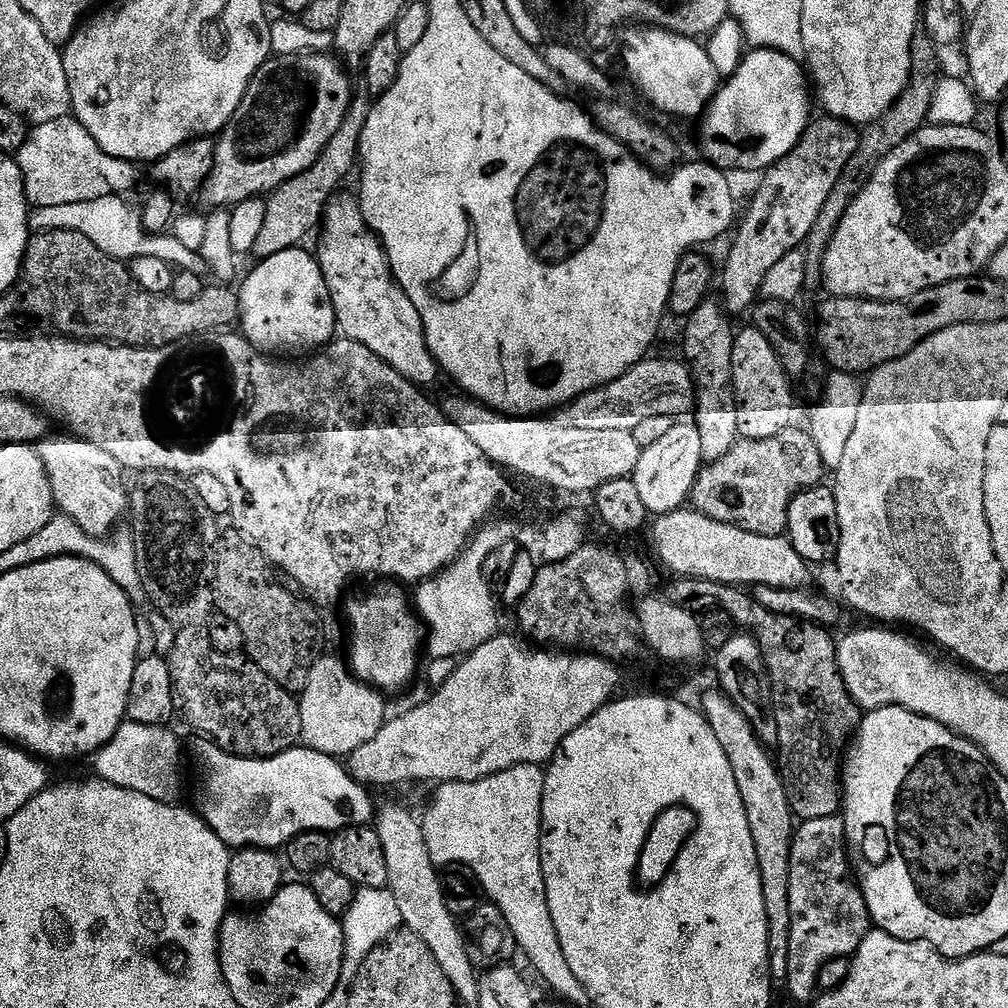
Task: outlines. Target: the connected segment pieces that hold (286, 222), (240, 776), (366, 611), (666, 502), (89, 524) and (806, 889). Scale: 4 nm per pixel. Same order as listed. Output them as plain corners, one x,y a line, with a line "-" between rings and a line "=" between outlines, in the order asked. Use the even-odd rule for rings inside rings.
349,111
338,126
334,138
330,138
326,150
322,150
318,162
314,162
312,166
290,178
290,182
286,182
267,197
266,219
262,230
258,233
258,242
254,249
255,255
258,254
260,260
270,258
270,254
278,254
282,250
301,247
305,243
304,239
321,227
329,200
337,195
341,187
339,184
347,178
348,171
351,168
353,171
357,167
364,117
363,111
=
200,738
196,744
196,752
200,755
200,772
204,775
204,781
200,784
200,808
199,815
203,816
205,822
214,830
214,834
218,834
218,838
222,838
222,842
228,845
229,849
239,850
241,848
270,848
273,850
283,849
292,843
296,836
302,835
304,832
324,832
327,834
335,834
342,832
346,828
362,828
371,825
374,820
374,806
372,808
371,791
356,790
360,792
352,792
353,785
351,783
344,784
346,781
345,769
335,757
322,754
313,748
297,746
291,748
290,751
283,752
280,755
272,756
268,760
254,760
251,756
232,756
226,750
222,750
217,744
212,743
207,738
=
382,580
354,597
348,608
348,624
352,627
350,667
357,678
384,694
391,688
406,687
416,676
420,652
422,656
422,621
409,597
408,600
404,597
403,590
397,581
-
370,600
372,603
368,602
=
677,422
674,430
666,434
654,446
643,449
638,466
630,479
638,486
639,497
653,517
665,516
668,512
681,511
689,503
694,482
706,461
702,454
702,438
695,423
=
72,434
49,435
39,441
38,451
48,470
56,507
69,516
82,530
91,536
108,538
130,508
130,488
124,485
126,470
116,461
114,454
98,450
89,440
82,440
=
843,815
805,820
797,827
796,835
792,838
790,854
790,918
792,933
790,962
786,966
788,975
786,992
789,992
798,1003
811,1005
818,995
822,966
826,966
826,962
834,958
851,957
873,927
866,898
862,894
857,877
854,875
853,865
850,863
848,835

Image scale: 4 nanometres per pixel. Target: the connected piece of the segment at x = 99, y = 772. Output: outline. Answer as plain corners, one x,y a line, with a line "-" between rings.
131,722
121,724
116,739
95,757
95,775
105,784
113,784
116,788
146,794
146,798
154,798
163,804
176,804
180,791
184,788
184,756
180,753
180,740
171,730
168,726
140,725

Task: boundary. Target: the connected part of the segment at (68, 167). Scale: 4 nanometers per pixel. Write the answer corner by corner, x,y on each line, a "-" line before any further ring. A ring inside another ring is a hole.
69,114
54,122
35,125
29,131
26,142
20,152
15,153
14,159
20,165
24,179
24,193
32,208
42,206
67,206
69,202
90,202
94,198
106,198
128,194
136,184
137,165
131,160
114,158
94,142
90,130
82,126
75,116

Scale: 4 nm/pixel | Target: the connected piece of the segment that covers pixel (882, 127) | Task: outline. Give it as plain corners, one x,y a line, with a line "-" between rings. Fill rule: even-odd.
924,30
917,31
912,43
912,73
908,79
908,85
890,106
890,110
886,110
886,114
879,116
877,120
872,121
860,132
858,150
854,150
854,158
850,158
850,162
846,162
846,170
842,170
842,178
838,178
830,198
826,198
826,206
822,206
822,214
818,214
818,222
814,222
814,230
810,230
806,241
807,283
809,285
821,283
824,256
834,234
838,230
846,210
850,210
854,198
858,198
858,194
870,182
874,170
878,170
882,158
886,158
886,154
898,150
898,146
902,146
902,142
906,142
906,138
910,138
919,128
923,128
929,123
930,102
934,102
936,82
942,76
938,53
940,52
936,43
927,33

